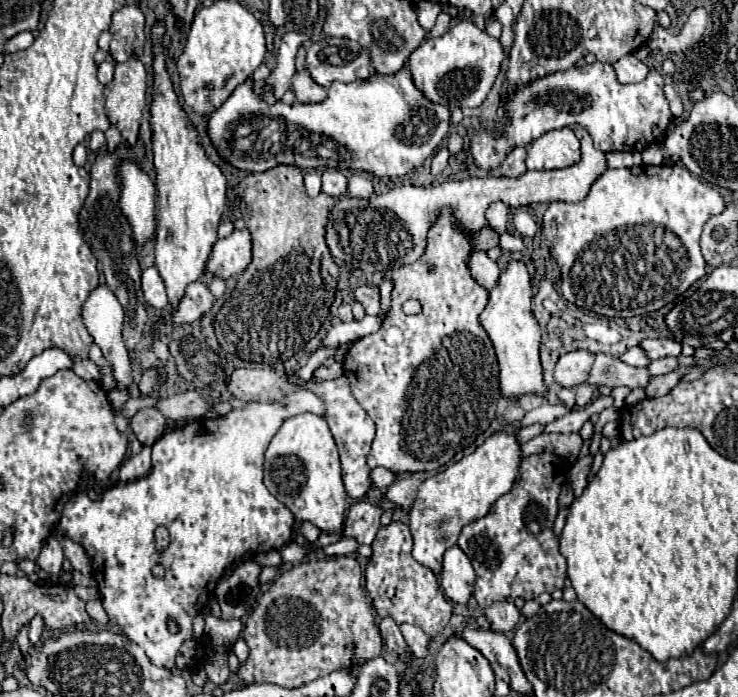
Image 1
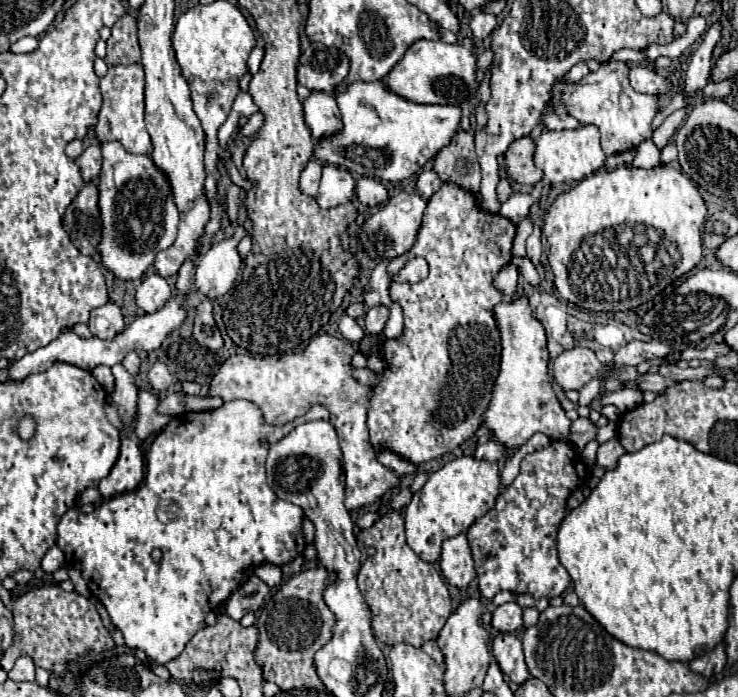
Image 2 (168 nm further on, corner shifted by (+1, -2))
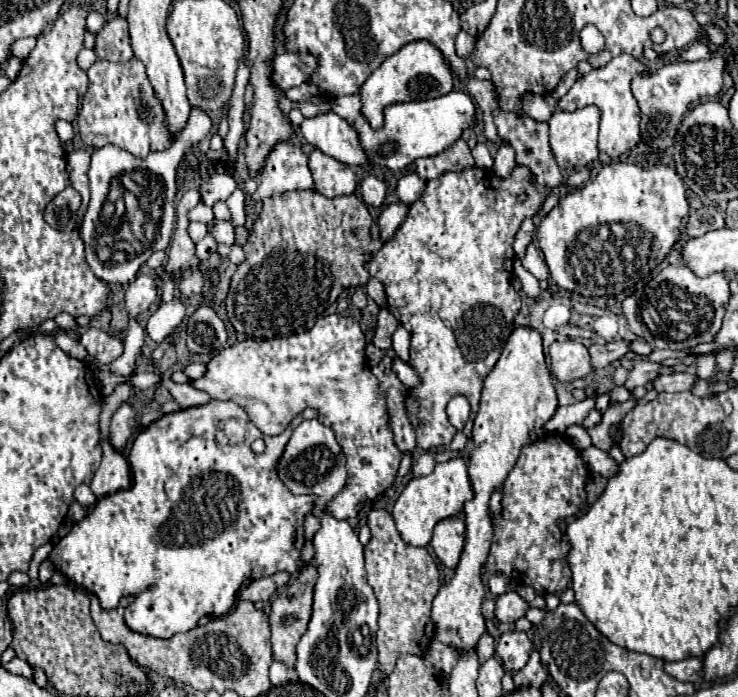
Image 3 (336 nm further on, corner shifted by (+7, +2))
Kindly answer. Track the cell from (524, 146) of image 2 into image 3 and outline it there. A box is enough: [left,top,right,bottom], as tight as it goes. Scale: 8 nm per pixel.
[492,108,562,188]

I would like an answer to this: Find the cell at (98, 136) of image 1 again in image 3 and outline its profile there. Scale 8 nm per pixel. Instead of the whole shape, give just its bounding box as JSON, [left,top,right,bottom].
[68,150,90,226]

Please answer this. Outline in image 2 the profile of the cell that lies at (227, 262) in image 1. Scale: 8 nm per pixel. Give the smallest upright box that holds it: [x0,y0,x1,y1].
[196,238,242,298]

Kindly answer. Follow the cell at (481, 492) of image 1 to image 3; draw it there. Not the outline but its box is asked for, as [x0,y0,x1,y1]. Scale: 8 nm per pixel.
[392,458,474,546]

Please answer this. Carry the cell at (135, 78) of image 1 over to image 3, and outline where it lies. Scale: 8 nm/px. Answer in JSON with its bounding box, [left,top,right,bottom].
[78,58,172,156]

